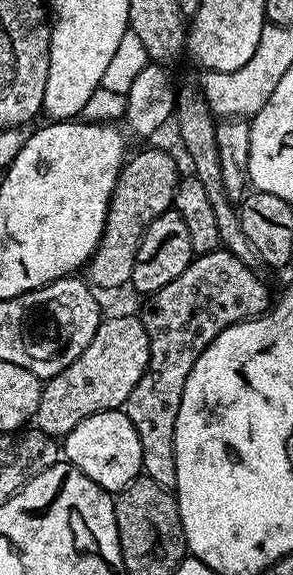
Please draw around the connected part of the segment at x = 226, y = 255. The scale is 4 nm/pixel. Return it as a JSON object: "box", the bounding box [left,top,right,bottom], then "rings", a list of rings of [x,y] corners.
{"box":[124,248,271,491],"rings":[[[225,248],[197,255],[188,264],[188,268],[184,268],[184,272],[180,272],[180,276],[172,280],[172,284],[164,284],[164,288],[149,295],[145,299],[146,307],[140,311],[150,341],[148,370],[144,372],[144,376],[140,376],[140,384],[132,388],[132,396],[128,396],[124,412],[136,428],[136,436],[140,436],[142,474],[156,480],[156,484],[168,491],[173,491],[176,484],[176,416],[180,416],[180,396],[184,396],[188,372],[192,372],[204,348],[212,344],[212,340],[216,340],[216,336],[224,332],[224,328],[257,318],[271,309],[270,290],[254,269],[251,263],[241,262],[232,251]]]}

